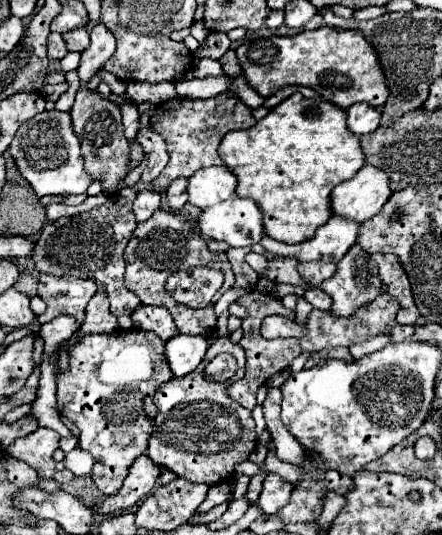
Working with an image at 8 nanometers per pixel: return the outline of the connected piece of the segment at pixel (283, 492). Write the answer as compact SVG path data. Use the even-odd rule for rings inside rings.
M268 475L262 485L260 493L260 509L264 513L278 513L292 495L292 487L288 487L286 481L282 481L278 475Z

